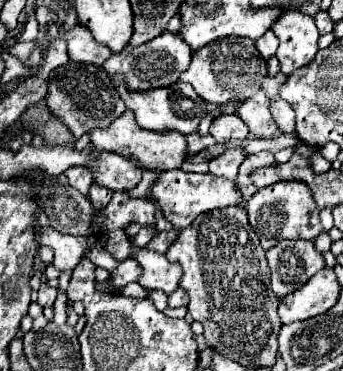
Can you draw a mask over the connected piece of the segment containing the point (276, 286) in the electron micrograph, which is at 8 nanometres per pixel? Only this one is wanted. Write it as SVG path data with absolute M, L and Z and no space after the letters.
M281 240L267 250L267 262L271 268L271 290L279 298L295 292L325 268L325 260L315 250L313 240Z

